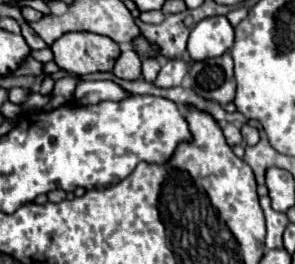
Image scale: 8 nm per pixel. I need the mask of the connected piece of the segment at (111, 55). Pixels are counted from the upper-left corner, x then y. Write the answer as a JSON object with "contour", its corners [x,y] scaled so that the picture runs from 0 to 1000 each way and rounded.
{"contour":[[[231,121],[169,182],[183,197],[183,235],[258,288],[373,273],[407,212],[407,174],[380,144],[312,121]]]}

